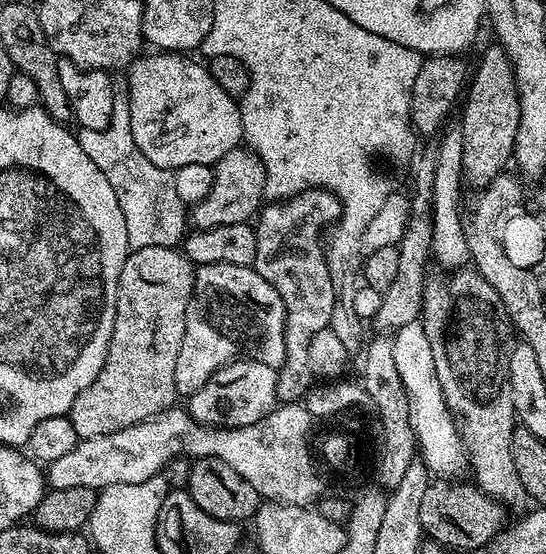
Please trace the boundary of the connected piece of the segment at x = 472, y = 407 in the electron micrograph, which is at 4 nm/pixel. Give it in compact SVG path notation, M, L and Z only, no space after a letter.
M459 268L449 272L446 277L448 278L443 281L440 277L429 276L424 282L422 324L426 331L426 339L430 339L430 351L434 351L436 378L442 387L448 410L458 422L463 448L468 448L468 457L472 460L472 473L476 476L476 488L509 510L523 510L523 505L529 504L530 498L522 487L522 479L518 479L518 471L514 471L514 454L510 452L510 439L513 431L518 428L514 395L510 395L508 374L510 318L498 291L475 268Z

